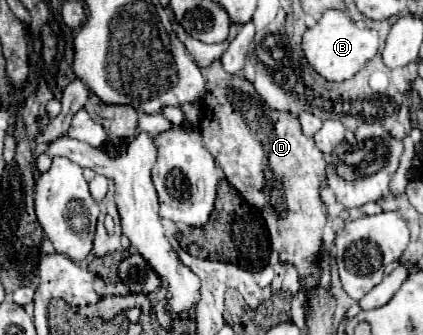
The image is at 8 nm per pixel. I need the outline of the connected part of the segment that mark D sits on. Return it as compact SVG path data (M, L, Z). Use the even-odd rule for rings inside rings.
M219 61L203 69L203 77L207 95L199 131L205 147L223 169L231 187L261 211L273 251L279 253L283 263L297 269L301 291L309 295L319 287L321 279L323 231L327 225L321 185L327 179L327 161L313 139L303 135L299 119L287 111L269 109L249 81L225 73Z

